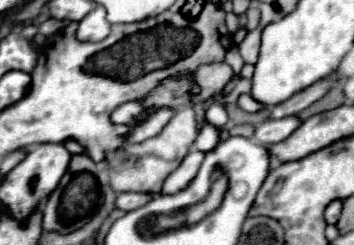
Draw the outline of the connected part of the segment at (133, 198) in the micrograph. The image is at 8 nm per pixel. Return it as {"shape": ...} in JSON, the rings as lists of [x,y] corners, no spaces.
{"shape":[[[125,192],[125,194],[119,194],[119,196],[117,196],[117,200],[115,200],[115,208],[129,212],[129,210],[135,210],[135,208],[139,208],[139,206],[147,204],[151,198],[153,198],[153,194]]]}

